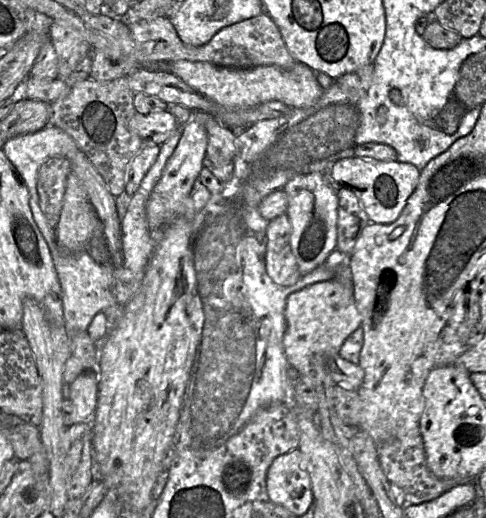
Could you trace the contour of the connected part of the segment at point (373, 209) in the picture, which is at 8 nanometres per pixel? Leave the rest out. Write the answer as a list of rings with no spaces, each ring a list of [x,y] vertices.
[[[359,157],[345,158],[337,161],[330,168],[330,175],[329,175],[330,181],[337,186],[336,189],[338,190],[340,188],[345,188],[345,189],[351,190],[359,198],[365,212],[367,213],[370,219],[370,222],[378,223],[378,224],[390,224],[397,220],[397,218],[400,216],[401,212],[403,211],[408,198],[414,192],[418,184],[419,177],[420,177],[420,170],[417,169],[417,167],[411,163],[405,163],[405,162],[399,162],[399,161],[380,161],[380,160],[373,160],[373,159],[363,159]]]

